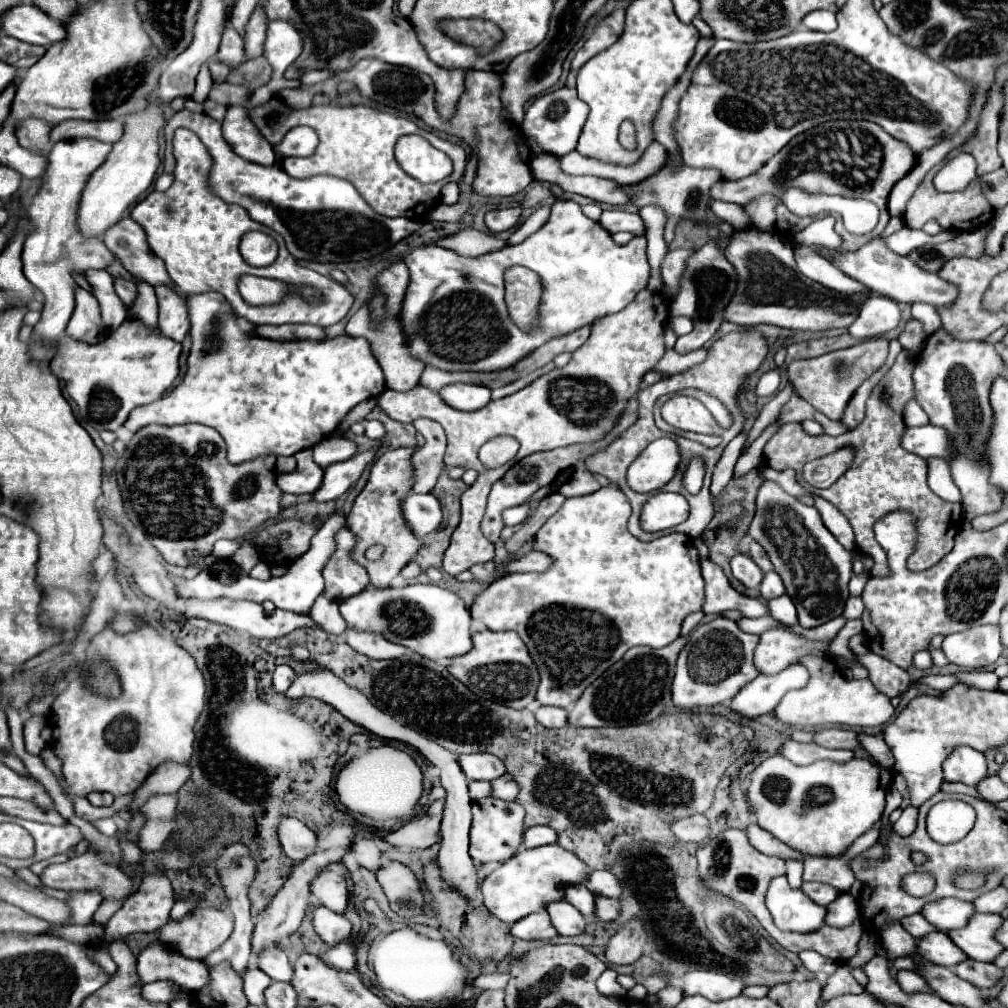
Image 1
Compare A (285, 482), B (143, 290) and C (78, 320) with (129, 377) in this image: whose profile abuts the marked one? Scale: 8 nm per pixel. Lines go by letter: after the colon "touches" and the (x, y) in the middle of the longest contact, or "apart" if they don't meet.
A: apart
B: touches (143, 322)
C: touches (84, 341)

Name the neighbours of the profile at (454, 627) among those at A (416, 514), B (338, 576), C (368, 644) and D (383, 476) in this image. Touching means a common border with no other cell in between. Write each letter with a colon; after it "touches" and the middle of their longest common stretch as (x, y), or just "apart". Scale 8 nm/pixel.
A: apart
B: touches (354, 594)
C: touches (380, 635)
D: touches (378, 588)

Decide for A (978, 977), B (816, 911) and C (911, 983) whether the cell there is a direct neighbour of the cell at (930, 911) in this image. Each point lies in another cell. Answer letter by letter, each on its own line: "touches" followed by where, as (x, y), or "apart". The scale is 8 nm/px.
A: apart
B: apart
C: apart

